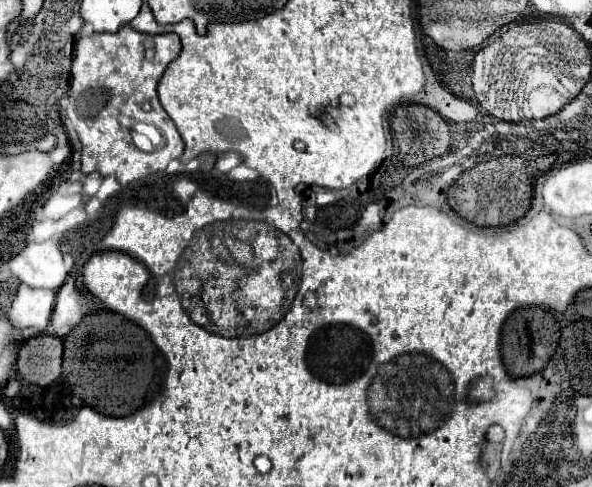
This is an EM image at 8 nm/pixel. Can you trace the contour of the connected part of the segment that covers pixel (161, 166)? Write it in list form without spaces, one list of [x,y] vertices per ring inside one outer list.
[[[125,24],[125,28],[119,28],[115,34],[91,34],[75,42],[67,116],[73,128],[77,130],[77,136],[83,146],[83,174],[99,172],[103,178],[113,176],[117,182],[129,184],[133,180],[145,178],[147,174],[165,170],[171,160],[183,154],[183,138],[157,100],[157,82],[167,64],[173,62],[179,56],[179,52],[181,42],[177,34],[143,34],[133,30],[129,24]]]

